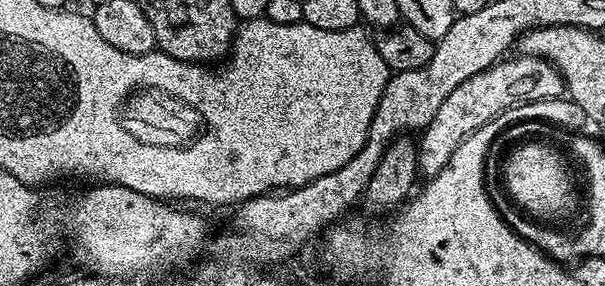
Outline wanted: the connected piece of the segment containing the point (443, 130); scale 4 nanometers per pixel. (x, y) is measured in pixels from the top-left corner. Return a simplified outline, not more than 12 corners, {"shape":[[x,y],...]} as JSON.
{"shape":[[505,57],[458,84],[419,131],[416,169],[442,172],[470,132],[565,93],[542,57]]}

